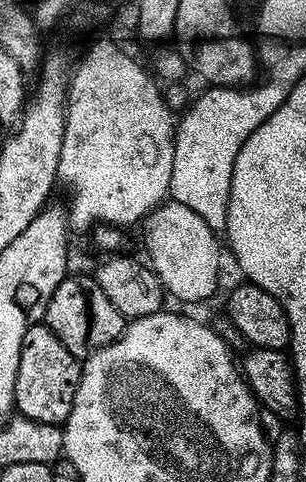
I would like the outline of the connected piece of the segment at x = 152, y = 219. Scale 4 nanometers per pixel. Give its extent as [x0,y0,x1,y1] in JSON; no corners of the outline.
[144,199,218,301]

